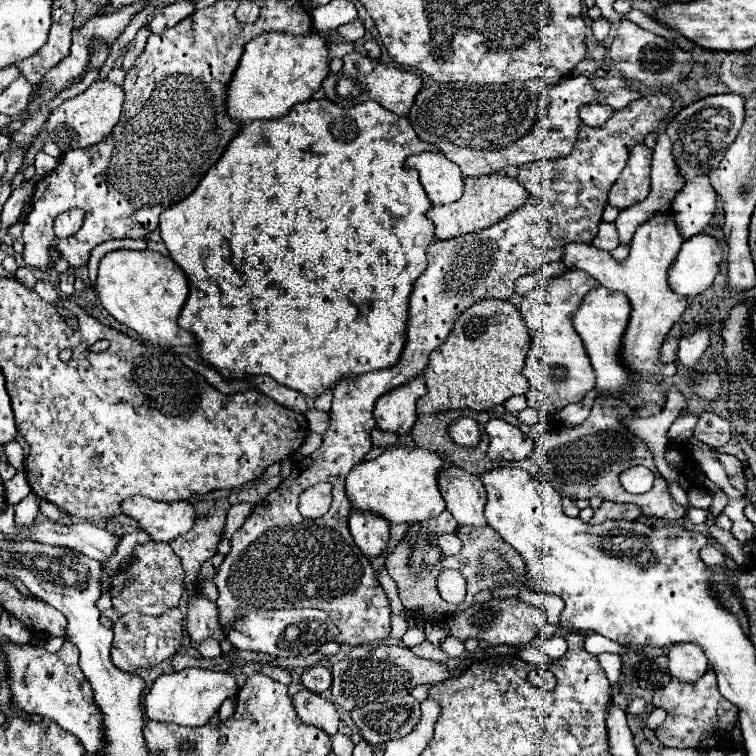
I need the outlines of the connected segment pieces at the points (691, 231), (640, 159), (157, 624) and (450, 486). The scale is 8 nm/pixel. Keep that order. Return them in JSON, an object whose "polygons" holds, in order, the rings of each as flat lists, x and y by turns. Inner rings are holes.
{"polygons":[[[706,175,688,181,682,191,672,201,674,219,678,219,678,229,682,229,684,239,702,233,704,227,714,219,718,195,712,189]],[[636,145,630,153,630,161,624,167,618,181,608,193,608,205,616,209,630,207,638,201,644,201,650,193,650,161,652,149,646,145]],[[178,607,168,609,158,617,148,617,140,613,122,615,112,627,114,631,112,663,126,673,140,673,140,669,150,669,160,665,162,661,174,657,180,651,182,635,184,635,182,627,184,627,184,617]],[[450,467,442,471,442,477,438,477,438,485,448,505,446,509,454,515,456,521,460,521,460,525,488,525,484,517,486,489,480,477,470,475,460,467]]]}

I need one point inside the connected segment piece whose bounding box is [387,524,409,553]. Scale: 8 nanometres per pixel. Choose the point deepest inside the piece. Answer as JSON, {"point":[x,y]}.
{"point":[397,532]}

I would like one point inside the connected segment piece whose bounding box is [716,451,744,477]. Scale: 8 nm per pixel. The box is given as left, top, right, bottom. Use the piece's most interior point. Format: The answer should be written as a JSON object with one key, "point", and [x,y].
{"point":[733,465]}

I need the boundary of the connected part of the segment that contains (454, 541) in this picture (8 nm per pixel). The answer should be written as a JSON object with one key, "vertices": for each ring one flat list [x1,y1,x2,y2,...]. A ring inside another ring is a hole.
{"vertices":[[442,535,436,539,436,543,442,547,444,555,456,555,462,551,462,541,458,539,458,535]]}

